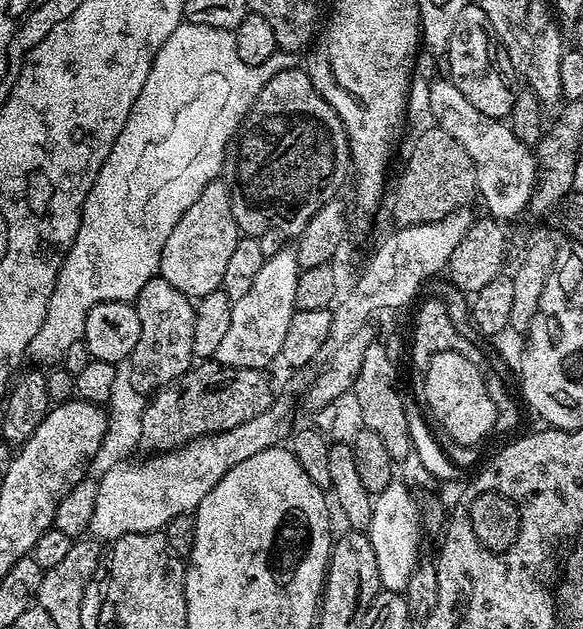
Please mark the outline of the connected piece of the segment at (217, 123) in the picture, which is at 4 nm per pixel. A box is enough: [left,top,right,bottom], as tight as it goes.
[26,20,296,363]

